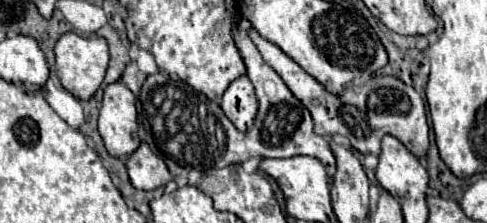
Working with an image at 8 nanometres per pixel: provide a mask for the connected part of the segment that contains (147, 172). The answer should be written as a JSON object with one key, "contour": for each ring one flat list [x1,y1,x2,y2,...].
{"contour":[[140,143,138,149,126,159,126,171,128,177,132,177,132,185,144,191,158,189,172,179,166,163,156,157,146,143]]}

